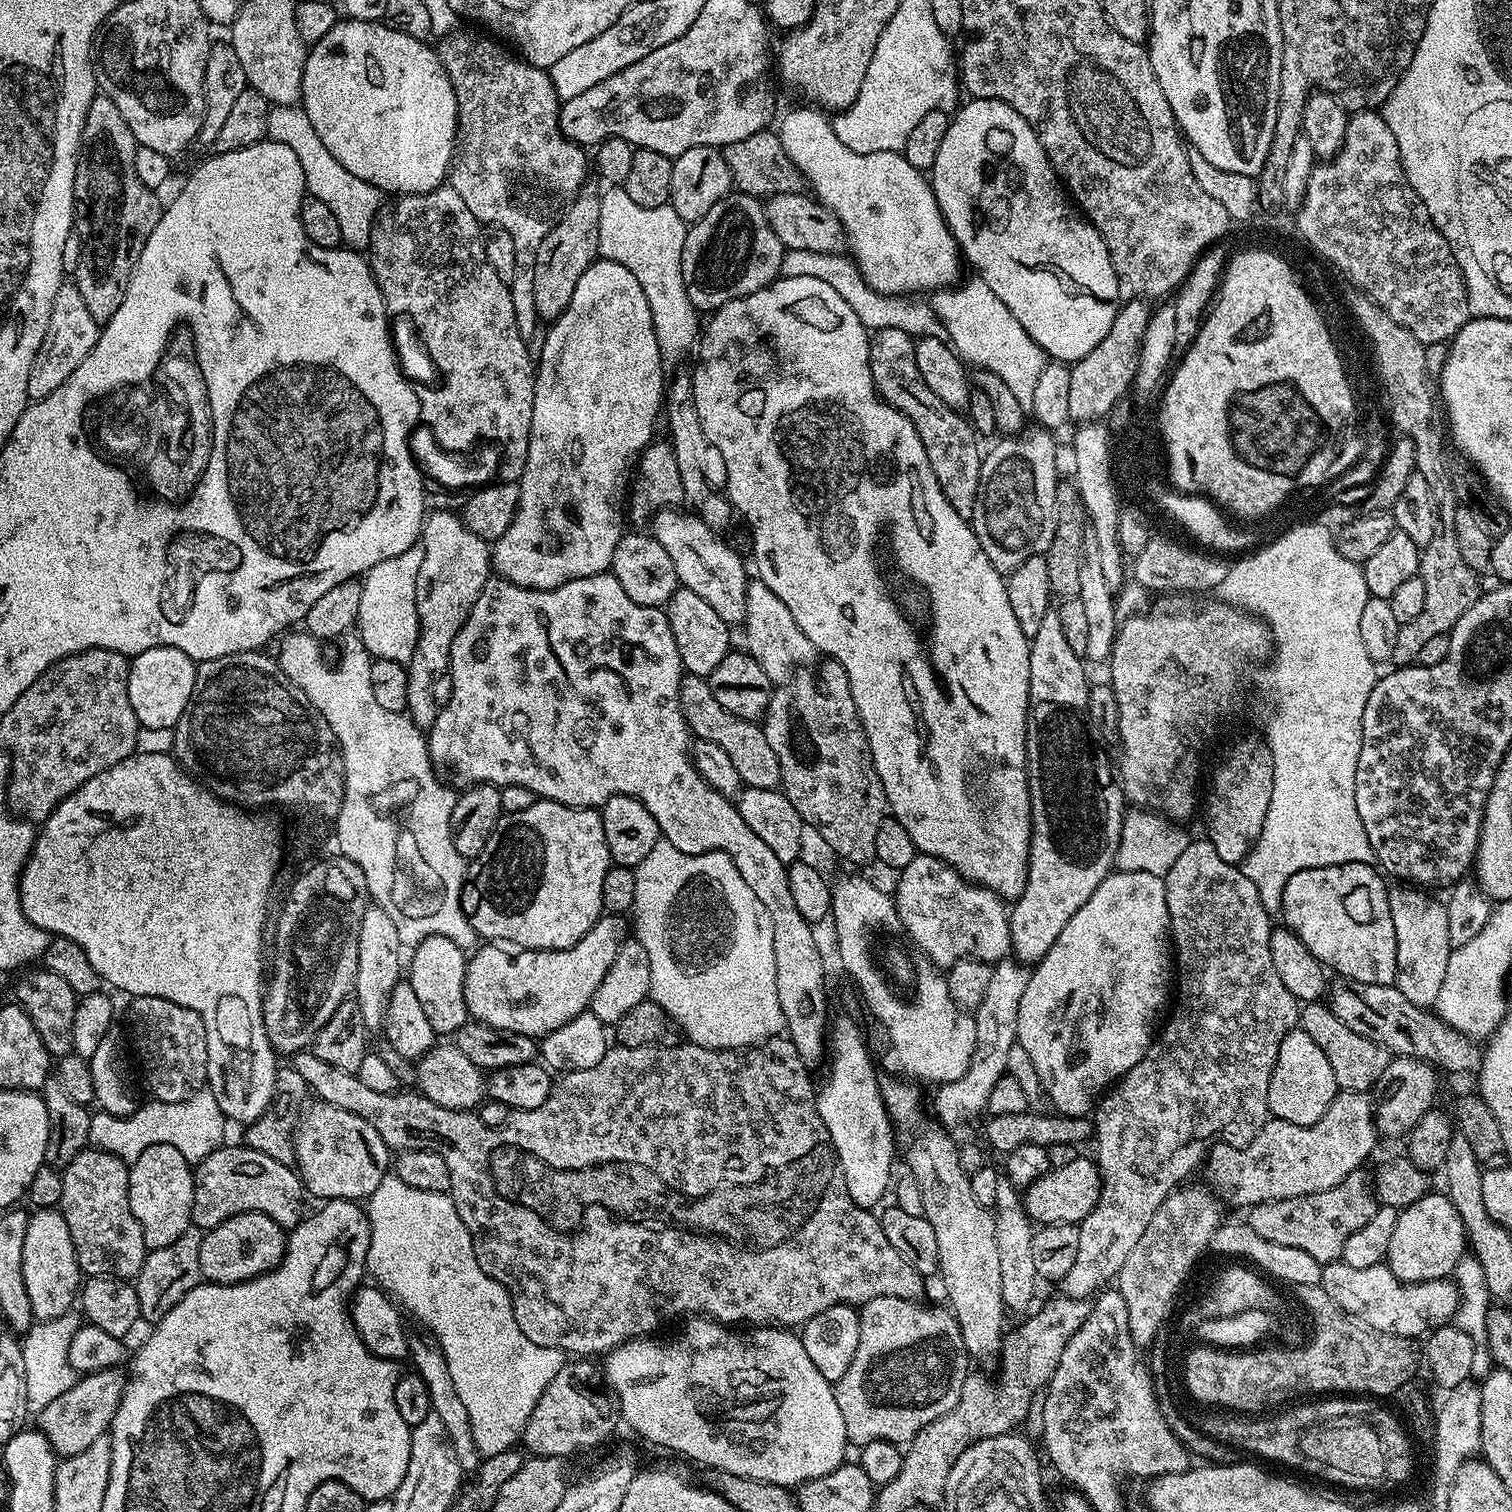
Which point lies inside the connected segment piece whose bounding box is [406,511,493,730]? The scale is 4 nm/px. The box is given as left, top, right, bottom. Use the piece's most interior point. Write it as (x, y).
(456, 564)

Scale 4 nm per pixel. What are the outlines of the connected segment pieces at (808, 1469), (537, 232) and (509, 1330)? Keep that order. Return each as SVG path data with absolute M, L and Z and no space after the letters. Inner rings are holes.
M692 1318L687 1321L688 1325L677 1334L673 1340L652 1340L656 1338L641 1338L639 1340L627 1340L625 1344L619 1344L617 1348L612 1349L603 1357L604 1360L604 1372L602 1368L602 1376L608 1379L607 1387L614 1393L614 1399L618 1405L619 1415L637 1432L640 1436L645 1436L652 1444L657 1444L660 1448L669 1448L672 1452L677 1452L680 1456L685 1456L688 1460L693 1460L696 1464L705 1464L708 1470L715 1470L717 1472L729 1472L730 1474L738 1474L739 1476L745 1476L746 1478L754 1478L755 1480L761 1480L762 1482L770 1482L771 1484L777 1484L783 1488L791 1489L793 1486L799 1486L805 1484L807 1480L813 1480L814 1478L822 1478L822 1474L830 1474L833 1470L842 1463L845 1463L846 1457L844 1456L850 1449L850 1441L846 1434L846 1422L842 1422L842 1410L838 1410L838 1398L836 1397L835 1387L826 1379L822 1378L822 1374L818 1374L818 1366L814 1366L814 1362L810 1362L810 1354L806 1354L806 1346L802 1346L799 1335L795 1331L785 1330L780 1326L752 1326L747 1330L737 1330L732 1326L725 1326L720 1323L719 1320L713 1320L711 1318Z
M457 30L449 36L443 37L438 44L440 61L442 66L446 66L446 74L450 74L450 86L454 86L454 98L458 102L456 151L453 155L450 169L450 187L458 190L458 194L462 197L462 202L466 202L467 208L470 209L470 214L474 214L474 218L479 220L481 225L501 228L506 230L506 234L510 234L510 238L514 238L514 246L518 252L518 265L521 269L528 270L531 269L533 262L536 261L536 253L533 250L539 246L542 238L556 224L564 209L572 203L574 197L578 195L589 179L590 156L589 153L588 156L584 153L587 151L581 145L575 144L573 140L568 140L562 134L560 129L560 105L562 101L560 95L554 90L551 75L545 69L536 68L519 55L513 54L507 47L504 49L502 45L495 44L495 42L500 43L495 39L492 40L487 40L486 37L479 36L476 32Z
M387 1174L382 1178L372 1196L367 1198L366 1211L370 1222L370 1250L368 1251L366 1265L367 1275L369 1277L373 1276L376 1279L373 1281L383 1288L409 1317L412 1315L425 1328L423 1331L442 1350L442 1354L450 1366L450 1378L454 1381L454 1390L458 1390L462 1403L466 1405L466 1414L470 1414L470 1426L474 1430L474 1442L478 1446L481 1457L502 1454L523 1437L526 1422L530 1418L530 1414L534 1414L534 1406L538 1406L538 1398L542 1398L542 1390L546 1390L546 1386L550 1386L550 1381L554 1378L554 1374L558 1374L558 1370L562 1370L562 1366L566 1362L565 1353L558 1348L534 1346L534 1342L530 1342L530 1338L526 1338L526 1334L522 1334L522 1330L518 1326L518 1318L514 1318L514 1306L512 1305L510 1294L499 1282L494 1278L490 1278L490 1274L486 1274L486 1270L482 1270L482 1266L478 1266L478 1258L474 1254L474 1246L472 1245L470 1234L466 1230L462 1218L458 1218L458 1210L448 1192L414 1190L414 1186L406 1186L406 1182L402 1182L402 1178L398 1178L394 1174Z

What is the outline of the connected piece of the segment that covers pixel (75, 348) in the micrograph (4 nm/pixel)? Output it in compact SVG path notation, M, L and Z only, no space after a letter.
M75 282L61 284L58 294L54 294L54 306L50 306L50 326L46 330L46 338L42 338L34 366L30 366L29 401L41 400L54 394L54 390L58 390L58 386L62 386L62 382L66 382L66 378L78 370L82 358L94 350L100 330L101 325L90 315L90 309L86 307L86 301Z

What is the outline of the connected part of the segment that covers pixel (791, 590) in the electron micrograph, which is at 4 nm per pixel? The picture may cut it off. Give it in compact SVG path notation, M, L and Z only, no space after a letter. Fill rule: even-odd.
M778 278L773 284L767 284L762 290L758 290L749 296L743 296L737 300L726 302L715 312L711 313L712 320L703 325L702 335L698 340L698 352L700 348L700 361L696 368L691 369L692 385L694 386L694 406L698 408L698 418L702 422L702 430L706 430L706 438L722 450L722 458L726 461L726 478L728 479L728 499L732 501L732 507L737 513L744 515L746 523L752 527L752 560L756 563L755 575L786 606L790 609L794 622L798 622L798 630L810 638L810 642L815 646L817 653L825 657L837 660L846 670L846 678L850 682L850 694L854 698L854 706L860 715L860 721L864 727L866 738L870 742L870 754L874 758L874 766L878 770L878 778L882 778L882 786L886 790L888 799L888 812L896 817L898 822L910 833L910 838L914 838L914 846L917 853L925 856L936 856L942 862L946 862L957 874L965 880L979 884L981 888L988 888L991 892L997 892L1001 900L1005 902L1015 902L1022 894L1022 890L1028 881L1028 851L1030 850L1030 838L1032 837L1032 799L1028 793L1028 755L1026 754L1026 734L1028 733L1028 691L1030 690L1030 650L1028 645L1030 637L1022 634L1022 626L1018 626L1018 621L1014 618L1014 610L1010 610L1010 602L1006 598L1004 589L1005 577L992 565L990 558L986 558L986 550L978 542L978 538L972 533L972 525L965 517L950 506L946 494L942 494L942 486L938 486L938 478L934 478L934 470L930 466L930 458L926 458L926 446L922 446L922 438L918 438L918 430L914 430L914 424L906 418L904 412L899 412L894 406L887 404L876 393L874 378L870 374L868 365L868 346L870 343L870 332L858 322L858 314L850 310L847 304L838 295L838 290L834 286L829 286L827 282L822 282L819 278Z

